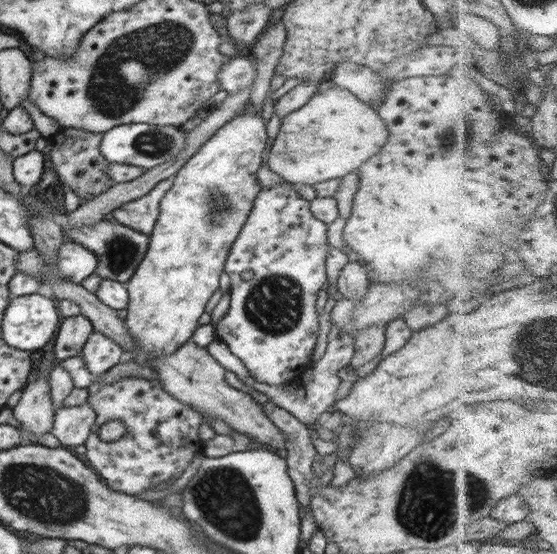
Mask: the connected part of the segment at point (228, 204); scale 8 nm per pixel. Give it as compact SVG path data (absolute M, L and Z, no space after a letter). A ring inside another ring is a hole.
M246 108L220 127L171 178L171 187L161 198L159 215L149 235L147 253L125 284L128 304L124 324L136 348L132 354L124 352L124 361L134 361L155 369L152 360L160 359L162 355L171 355L185 342L191 341L199 326L197 321L205 313L205 305L211 295L220 289L219 276L224 271L229 250L261 191L262 185L258 182L257 172L263 164L261 155L267 143L265 119Z

